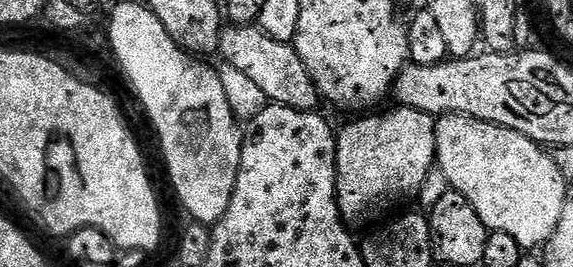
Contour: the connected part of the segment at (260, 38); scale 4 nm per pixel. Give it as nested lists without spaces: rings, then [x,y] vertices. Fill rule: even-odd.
[[[239,24],[230,26],[222,33],[220,56],[228,60],[228,64],[248,74],[252,80],[260,85],[267,101],[283,104],[289,108],[310,110],[315,107],[319,89],[316,87],[315,77],[306,63],[300,58],[293,43],[284,42],[272,37],[261,26]]]

